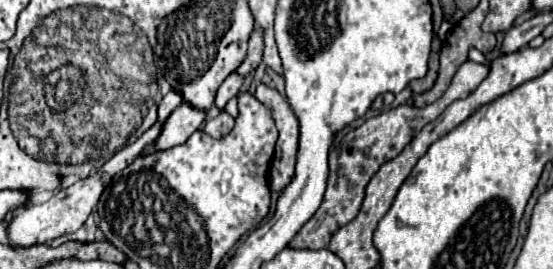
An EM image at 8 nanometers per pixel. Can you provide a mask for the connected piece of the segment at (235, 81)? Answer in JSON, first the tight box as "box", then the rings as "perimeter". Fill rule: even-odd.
{"box":[216,73,244,111],"perimeter":[[[232,73],[232,75],[228,75],[226,81],[220,85],[218,95],[216,95],[216,107],[218,107],[220,111],[224,111],[226,103],[228,103],[232,97],[238,95],[242,81],[244,81],[244,77],[240,77],[238,73]]]}

